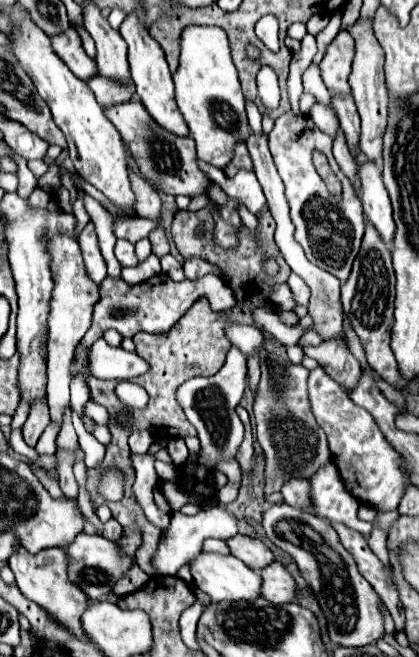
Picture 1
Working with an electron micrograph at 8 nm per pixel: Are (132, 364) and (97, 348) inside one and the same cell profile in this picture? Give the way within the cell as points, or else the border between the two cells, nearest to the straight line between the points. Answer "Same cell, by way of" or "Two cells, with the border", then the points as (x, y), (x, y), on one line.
Same cell, by way of (116, 358)

